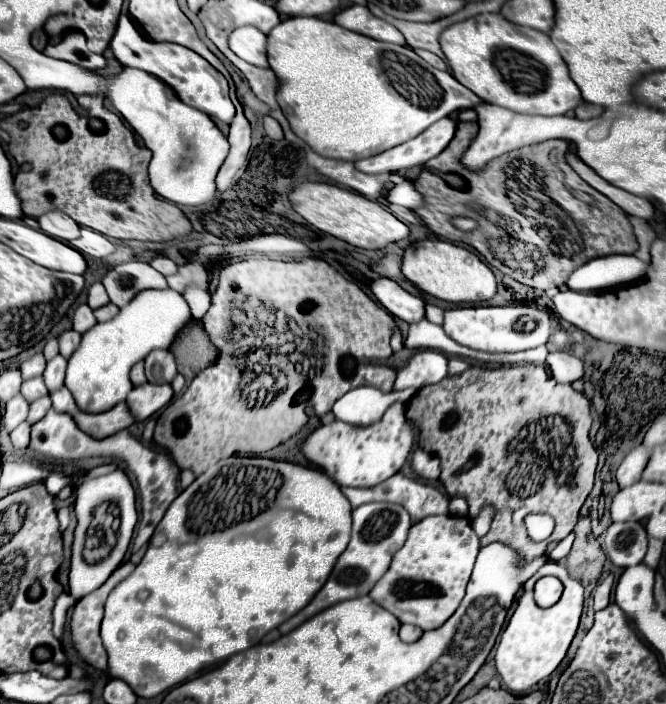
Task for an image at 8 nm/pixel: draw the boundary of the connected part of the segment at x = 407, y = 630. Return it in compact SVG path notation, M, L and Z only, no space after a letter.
M402 625L400 627L400 639L404 641L404 643L414 643L414 641L418 641L420 637L422 637L422 629L420 627L414 627L414 625Z

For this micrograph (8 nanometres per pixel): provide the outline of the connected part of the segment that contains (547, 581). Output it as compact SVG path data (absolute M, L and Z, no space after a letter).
M542 577L534 585L534 599L540 607L552 607L560 599L560 593L562 585L556 577Z

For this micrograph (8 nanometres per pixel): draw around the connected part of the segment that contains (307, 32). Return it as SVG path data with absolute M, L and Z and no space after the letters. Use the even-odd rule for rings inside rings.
M290 17L278 23L268 33L266 49L268 65L280 81L276 97L292 131L318 155L330 159L356 161L384 153L414 139L456 109L472 109L484 103L448 71L434 69L440 93L430 91L426 109L412 105L408 99L394 93L380 65L380 51L390 49L386 43L318 17Z

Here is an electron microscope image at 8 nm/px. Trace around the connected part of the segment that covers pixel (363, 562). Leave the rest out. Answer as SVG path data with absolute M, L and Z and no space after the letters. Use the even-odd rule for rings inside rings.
M366 503L366 505L360 505L358 509L354 509L352 511L352 541L348 543L346 551L340 555L334 571L330 573L330 579L300 613L296 613L294 617L290 617L288 621L284 621L280 625L280 631L282 633L292 631L294 627L302 625L312 615L328 609L330 605L368 595L368 591L374 587L374 583L386 573L386 569L392 561L392 555L404 545L408 527L410 527L408 523L412 525L412 521L408 521L406 509L396 503Z

